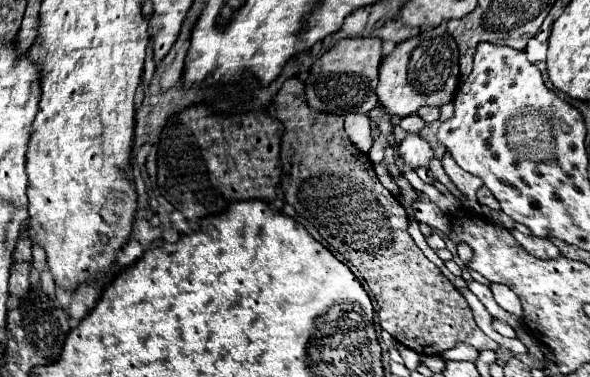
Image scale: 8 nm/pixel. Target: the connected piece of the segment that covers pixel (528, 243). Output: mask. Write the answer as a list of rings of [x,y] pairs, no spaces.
[[[516,228],[510,230],[510,234],[516,238],[516,242],[518,242],[526,252],[530,252],[530,254],[536,256],[536,258],[546,260],[546,258],[558,258],[558,256],[560,256],[558,248],[556,248],[550,240],[546,240],[546,238],[538,238],[538,236],[532,236],[532,234],[526,236],[526,234],[518,232]]]

